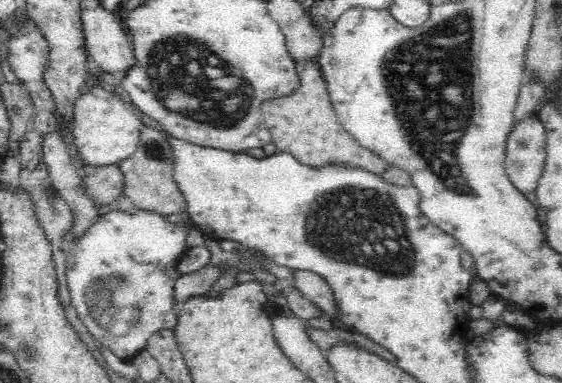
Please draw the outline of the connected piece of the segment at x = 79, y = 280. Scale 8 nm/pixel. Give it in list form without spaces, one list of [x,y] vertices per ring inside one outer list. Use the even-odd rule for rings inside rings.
[[[133,208],[130,212],[113,211],[101,216],[82,236],[75,242],[72,251],[67,257],[67,283],[71,292],[73,306],[82,318],[83,324],[88,326],[89,332],[104,346],[109,347],[114,354],[122,360],[131,359],[146,348],[147,341],[160,330],[173,329],[178,321],[178,313],[175,312],[175,284],[184,274],[178,269],[179,261],[191,248],[187,244],[189,228],[169,222],[163,215]]]

